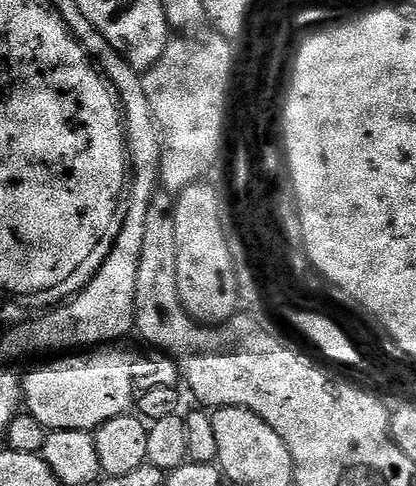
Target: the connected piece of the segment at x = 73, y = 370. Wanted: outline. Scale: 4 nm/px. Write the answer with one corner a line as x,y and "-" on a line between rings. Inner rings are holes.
98,347
77,355
58,355
47,365
36,366
22,377
25,412
31,413
48,431
96,431
108,419
130,413
136,405
136,357
118,348
122,347

